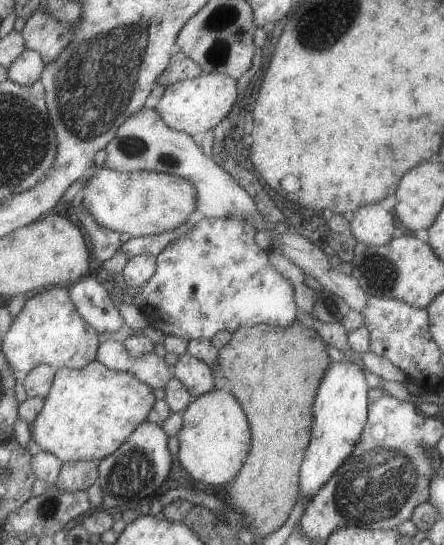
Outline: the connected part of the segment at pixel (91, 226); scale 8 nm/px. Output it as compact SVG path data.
M78 198L74 201L74 212L88 235L87 243L91 247L91 253L94 254L94 257L103 262L116 256L123 245L122 240L120 240L122 238L121 232L114 232L114 230L108 230L108 228L100 226L92 218L90 210L86 210L84 204Z

